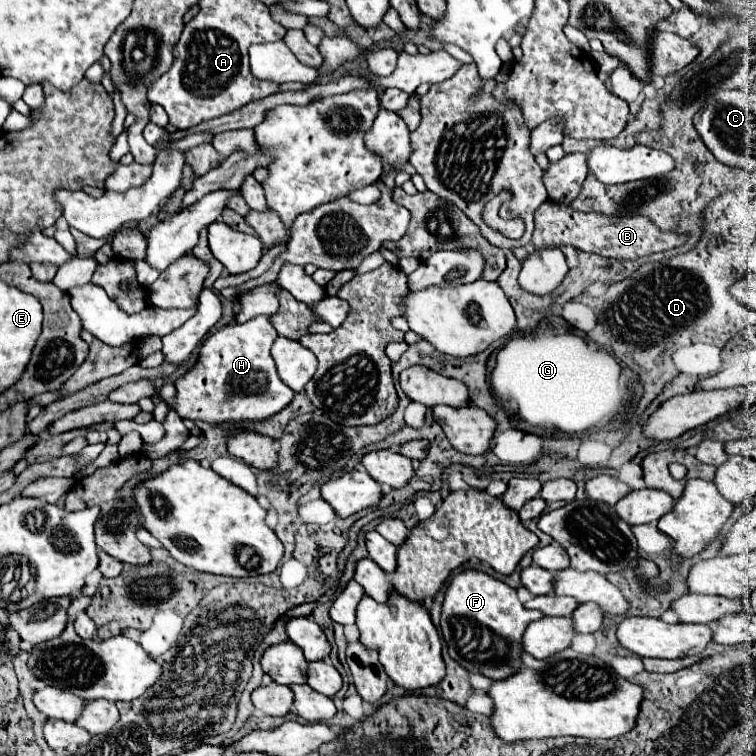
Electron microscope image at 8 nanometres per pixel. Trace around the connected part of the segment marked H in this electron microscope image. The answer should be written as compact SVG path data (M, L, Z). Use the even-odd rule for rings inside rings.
M254 317L244 325L232 323L216 333L212 333L198 351L198 361L176 379L176 397L172 401L164 401L170 409L174 409L182 419L204 421L208 425L222 423L242 423L242 421L266 421L272 415L280 413L294 399L294 391L284 385L278 377L274 359L270 355L270 347L278 337L276 329L270 325L270 317Z

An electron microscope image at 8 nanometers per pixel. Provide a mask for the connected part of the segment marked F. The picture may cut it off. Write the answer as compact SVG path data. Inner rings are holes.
M462 571L446 589L440 627L450 649L448 653L456 663L470 673L480 673L492 681L502 681L518 673L522 667L522 635L532 621L542 617L544 613L526 609L516 591L506 583L480 571Z

